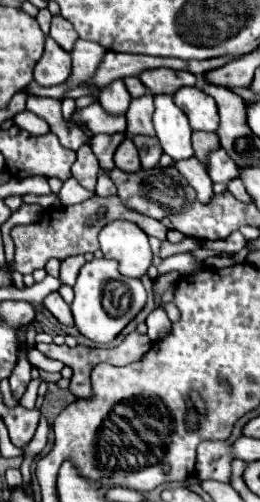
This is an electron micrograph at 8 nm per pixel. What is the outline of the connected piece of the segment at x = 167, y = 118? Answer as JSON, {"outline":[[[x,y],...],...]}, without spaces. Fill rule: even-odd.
{"outline":[[[155,95],[153,125],[161,147],[175,161],[193,155],[191,149],[191,127],[187,115],[175,105],[171,95]]]}

